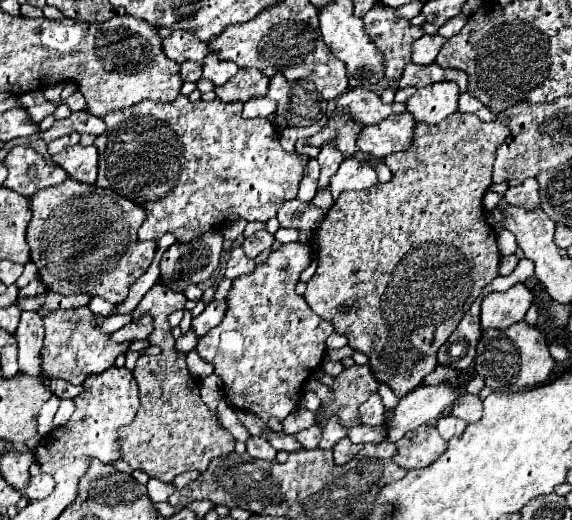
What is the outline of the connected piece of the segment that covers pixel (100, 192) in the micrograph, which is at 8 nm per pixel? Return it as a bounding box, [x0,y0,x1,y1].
[26,179,156,303]

